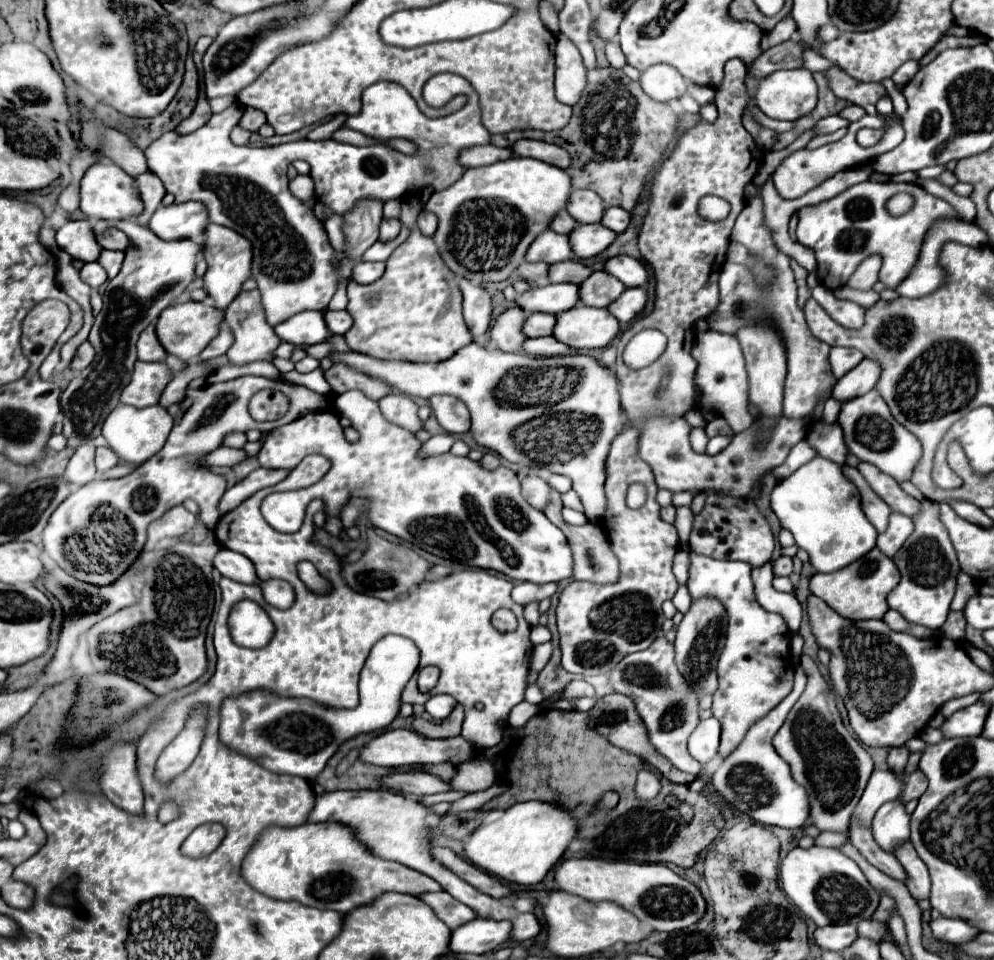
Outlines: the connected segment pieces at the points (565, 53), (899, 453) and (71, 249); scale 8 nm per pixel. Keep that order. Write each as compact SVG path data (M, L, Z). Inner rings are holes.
M558 34L556 46L556 98L562 104L576 104L586 84L586 68L574 42Z
M876 390L844 402L842 412L838 416L838 424L846 432L844 444L854 456L858 456L868 464L874 464L884 474L892 476L898 484L912 478L912 472L922 458L922 444L910 430L906 430L900 422L894 420L888 404Z
M70 220L56 232L56 244L72 258L82 262L94 262L100 256L100 246L94 240L92 224L88 220Z

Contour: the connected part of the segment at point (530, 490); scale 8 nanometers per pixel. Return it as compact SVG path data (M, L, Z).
M534 474L524 476L520 480L520 486L522 486L522 496L528 500L528 504L532 504L534 508L542 510L544 504L546 504L550 486L540 476L534 476Z

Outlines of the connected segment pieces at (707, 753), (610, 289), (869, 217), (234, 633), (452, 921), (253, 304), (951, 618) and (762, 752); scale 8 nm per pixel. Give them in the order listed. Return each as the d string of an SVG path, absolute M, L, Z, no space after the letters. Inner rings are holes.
M716 718L702 720L688 740L688 752L700 764L706 764L716 756L718 740L720 740L720 722Z
M592 272L582 284L580 284L580 304L586 306L598 306L606 308L612 300L616 300L626 290L620 280L610 276L608 272Z
M862 182L830 200L800 208L796 236L802 246L814 250L818 260L818 280L826 288L836 290L844 286L858 264L870 254L880 254L884 258L884 286L896 288L912 270L922 238L938 218L956 218L956 212L948 202L928 194L916 184ZM900 192L910 194L914 198L914 206L906 214L892 216L886 210L886 202Z
M252 600L234 604L228 616L228 628L232 640L244 648L264 648L274 636L274 626L268 614Z
M440 890L440 892L426 892L426 894L420 894L418 896L424 904L428 904L432 910L434 910L434 914L448 926L448 928L456 928L456 926L460 926L460 924L466 924L468 920L474 920L476 918L476 914L468 908L468 906L464 906L464 904L460 904L458 900L454 900L448 892L444 892L444 890Z
M258 290L240 292L234 298L234 302L226 308L224 320L228 322L228 326L232 328L234 338L236 338L230 352L228 352L228 358L230 358L232 364L246 366L246 364L252 364L252 362L258 362L258 360L272 362L276 358L274 350L282 344L282 340L276 336L274 328L264 318L264 310L262 310L262 304L260 304L260 292Z
M950 612L948 614L948 620L944 622L944 626L940 630L942 630L942 634L946 638L956 640L956 642L962 642L964 640L964 628L966 628L964 614L962 612Z
M802 668L794 674L794 690L772 710L764 720L758 720L740 742L740 746L720 764L720 768L712 776L712 788L730 804L734 804L740 812L750 814L752 820L766 826L780 828L800 828L808 820L808 798L804 788L796 784L790 776L790 766L774 752L772 738L784 724L788 712L794 702L800 698L806 686L806 674Z

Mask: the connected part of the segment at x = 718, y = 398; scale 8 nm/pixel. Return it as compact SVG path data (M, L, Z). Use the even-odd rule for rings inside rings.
M698 332L692 344L691 355L697 362L694 378L696 410L714 410L714 414L722 416L728 426L738 434L752 426L754 416L750 414L748 404L748 374L744 368L744 356L740 352L740 344L736 336L720 334L720 332Z

